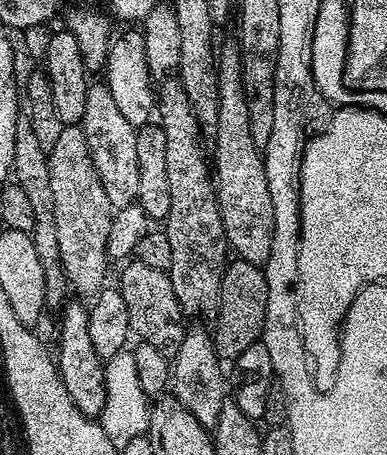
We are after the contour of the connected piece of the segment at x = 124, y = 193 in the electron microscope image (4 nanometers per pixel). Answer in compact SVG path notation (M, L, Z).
M96 79L91 82L86 91L86 115L80 120L80 130L86 135L86 147L90 147L90 159L94 159L94 167L100 176L102 191L106 191L106 199L110 199L113 210L121 209L133 204L138 195L138 139L136 138L137 126L130 123L130 119L122 116L122 111L114 104L107 84Z

